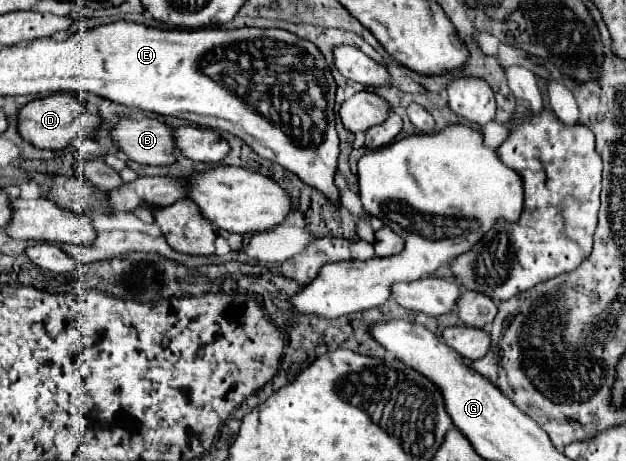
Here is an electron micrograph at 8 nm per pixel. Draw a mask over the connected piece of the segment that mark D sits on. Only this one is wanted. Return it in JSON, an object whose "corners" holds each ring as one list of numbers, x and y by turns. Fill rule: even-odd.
{"corners":[[51,94,39,100,29,102,27,106,21,108,19,112,19,134,45,150,63,150,65,146,73,144,73,140,81,136,93,138,101,124,101,118,97,114,91,114,81,100,77,100,71,94]]}

